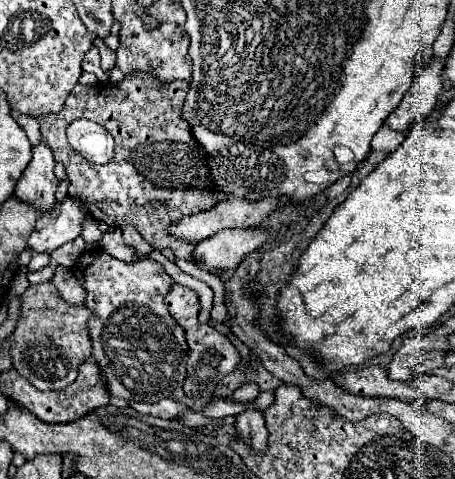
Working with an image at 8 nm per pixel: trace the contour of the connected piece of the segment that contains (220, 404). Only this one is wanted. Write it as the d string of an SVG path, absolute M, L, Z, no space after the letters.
M220 399L211 401L201 413L210 418L224 418L229 415L238 416L245 408L250 407L249 403L231 403Z

